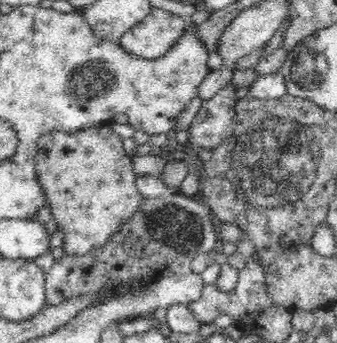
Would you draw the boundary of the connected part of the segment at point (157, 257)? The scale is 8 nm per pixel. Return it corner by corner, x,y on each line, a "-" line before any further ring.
164,193
160,197
144,198
140,209
98,252
84,256
63,256
55,261
45,275
46,304
59,304
72,297
114,289
132,281
156,283
164,276
191,273
192,261
198,255
211,253
219,246
217,221
210,209
192,196

